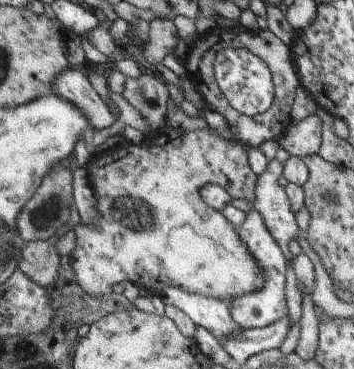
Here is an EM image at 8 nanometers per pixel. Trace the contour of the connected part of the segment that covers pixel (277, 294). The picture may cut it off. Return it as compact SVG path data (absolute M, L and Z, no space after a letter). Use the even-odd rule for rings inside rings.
M253 207L246 214L244 222L234 225L235 232L246 244L252 257L259 263L265 275L265 284L257 292L235 297L227 303L232 319L243 328L263 328L274 323L287 308L284 301L284 271L286 271L287 255L277 246L276 240L268 233L260 212Z

